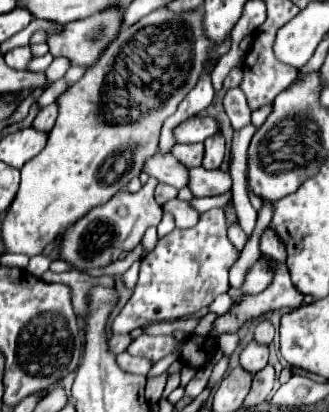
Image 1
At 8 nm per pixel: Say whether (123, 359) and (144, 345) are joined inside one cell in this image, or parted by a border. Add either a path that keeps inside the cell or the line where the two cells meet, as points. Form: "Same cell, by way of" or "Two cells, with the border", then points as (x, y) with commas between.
Two cells, with the border (126, 350), (128, 353), (131, 353), (132, 355), (141, 358), (151, 359), (153, 362), (155, 362)

